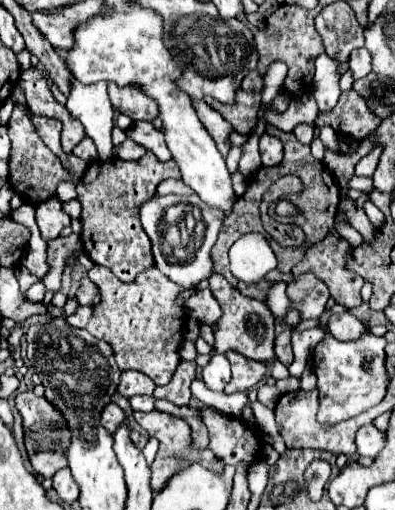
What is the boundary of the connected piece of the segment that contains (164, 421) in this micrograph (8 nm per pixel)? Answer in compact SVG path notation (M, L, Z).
M134 411L134 419L150 437L156 437L160 441L160 449L156 453L152 467L150 467L152 469L150 485L152 485L154 493L162 491L166 479L170 479L170 475L174 475L174 471L182 471L182 467L186 467L186 463L202 463L202 467L210 467L210 471L222 471L224 463L214 453L210 453L208 449L198 451L198 449L190 447L190 427L182 419L178 419L174 415L160 413L160 411L150 411L150 413Z

